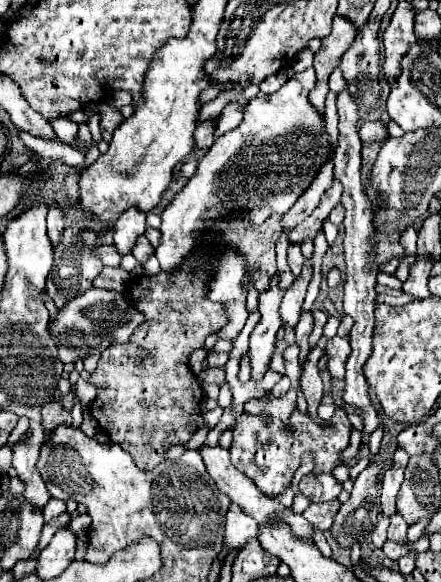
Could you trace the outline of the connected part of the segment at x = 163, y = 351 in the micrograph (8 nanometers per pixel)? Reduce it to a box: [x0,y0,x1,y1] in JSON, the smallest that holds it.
[89,252,229,470]

